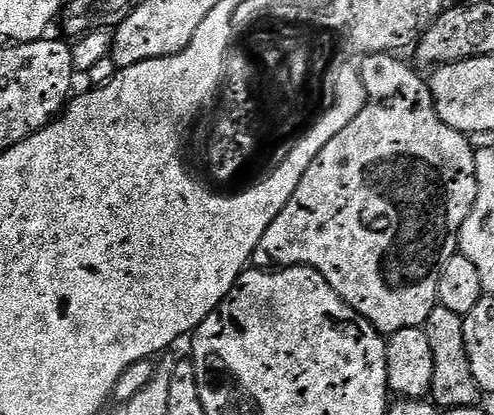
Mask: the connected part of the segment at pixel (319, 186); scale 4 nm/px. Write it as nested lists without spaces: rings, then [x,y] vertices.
[[[390,52],[388,54],[367,54],[360,59],[359,73],[365,85],[363,112],[359,112],[359,116],[355,116],[355,120],[351,120],[351,124],[347,124],[347,128],[343,128],[343,132],[339,132],[339,136],[335,136],[335,140],[329,141],[327,148],[323,148],[323,152],[319,152],[319,156],[315,156],[315,160],[311,160],[311,168],[307,168],[307,172],[303,172],[303,180],[299,180],[299,188],[295,188],[295,196],[291,196],[291,200],[287,200],[283,212],[279,212],[279,216],[275,216],[275,220],[269,225],[267,232],[263,232],[263,240],[259,240],[252,261],[252,265],[257,268],[268,267],[270,263],[281,268],[286,266],[315,268],[315,272],[319,272],[323,276],[323,280],[327,280],[327,284],[331,284],[331,288],[335,288],[337,295],[351,308],[355,308],[355,312],[359,312],[359,316],[366,318],[383,336],[394,334],[403,328],[424,327],[427,316],[431,316],[433,309],[439,305],[437,301],[439,276],[443,272],[447,260],[451,260],[451,256],[455,256],[459,252],[457,245],[459,232],[463,228],[463,220],[467,220],[477,196],[475,146],[469,143],[472,141],[466,135],[443,124],[433,99],[433,93],[429,91],[428,81],[424,77],[421,79],[401,58],[404,57]]]

